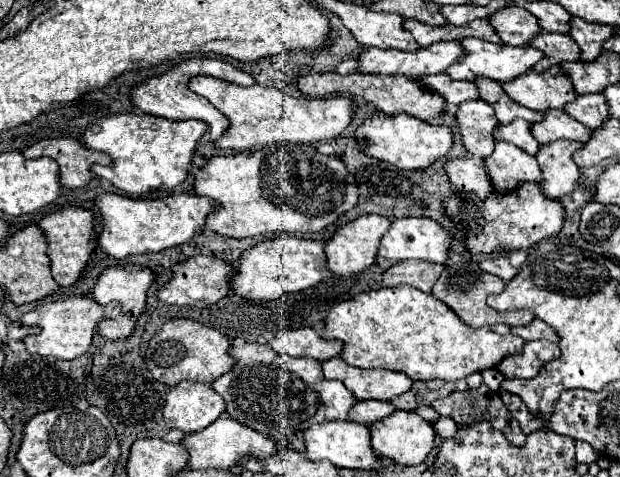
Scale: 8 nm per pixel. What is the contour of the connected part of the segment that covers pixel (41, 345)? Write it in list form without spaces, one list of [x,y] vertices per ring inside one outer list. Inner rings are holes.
[[[65,297],[59,301],[43,303],[37,309],[23,315],[23,321],[21,321],[23,325],[39,325],[41,327],[41,333],[27,335],[23,339],[23,343],[29,353],[37,353],[37,355],[51,355],[57,359],[81,357],[83,353],[89,351],[89,347],[93,343],[93,335],[97,333],[99,321],[103,321],[105,317],[117,317],[119,309],[121,307],[117,303],[99,305],[91,297]]]

